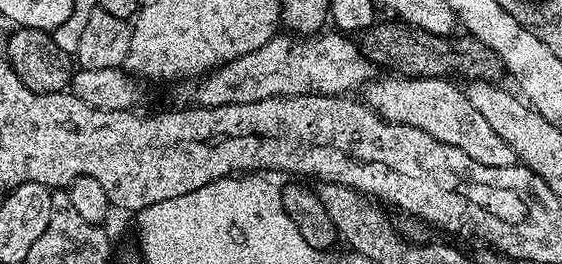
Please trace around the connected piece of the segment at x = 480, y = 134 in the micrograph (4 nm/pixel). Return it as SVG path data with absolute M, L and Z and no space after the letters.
M384 77L388 79L373 78L372 82L367 84L368 99L367 106L371 107L381 119L387 123L405 123L411 127L422 129L422 133L430 133L430 137L434 137L438 141L442 141L446 145L454 145L454 149L462 149L462 153L466 153L474 161L478 161L482 165L490 165L491 167L510 167L517 162L514 152L510 149L510 145L506 145L506 141L502 141L502 137L498 137L498 133L494 133L494 129L490 129L490 124L486 122L486 117L482 117L482 113L478 113L478 109L474 109L474 105L470 105L470 101L464 95L463 90L458 86L455 87L451 78L442 79L413 79L411 77Z

